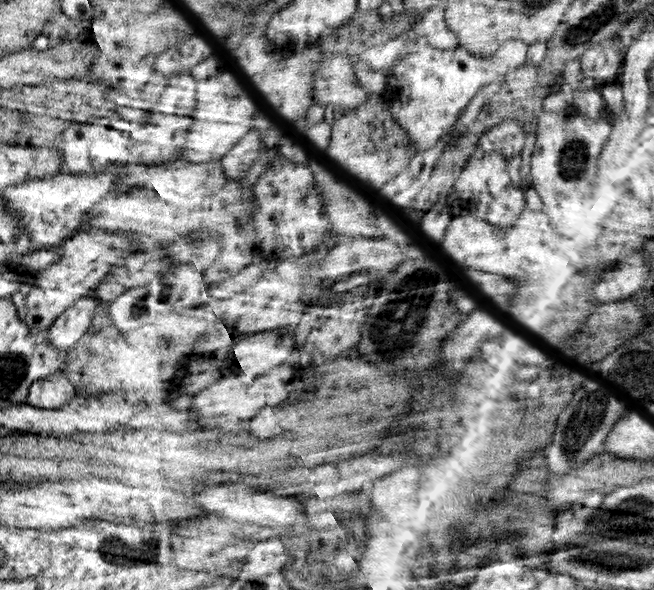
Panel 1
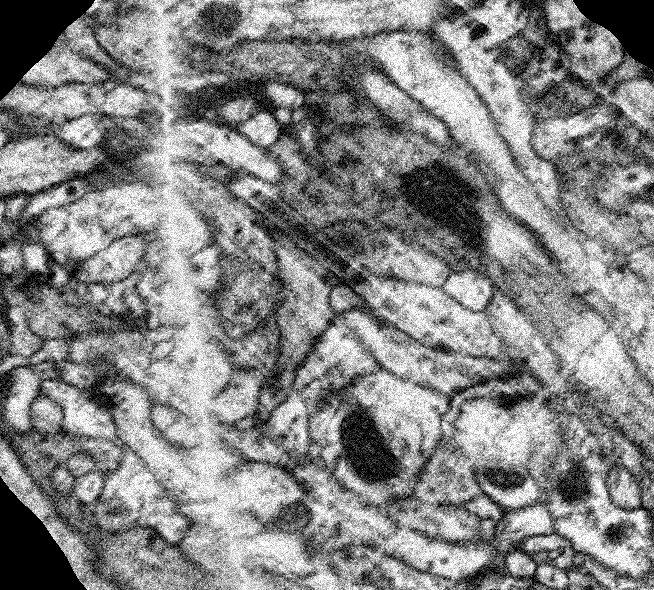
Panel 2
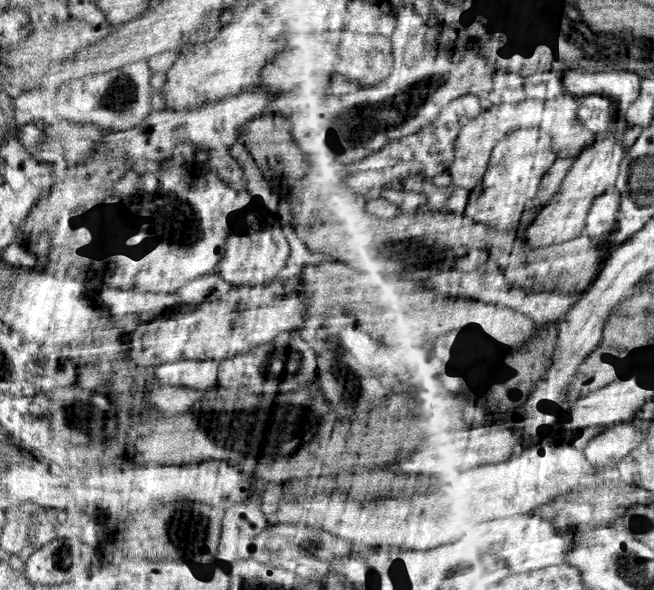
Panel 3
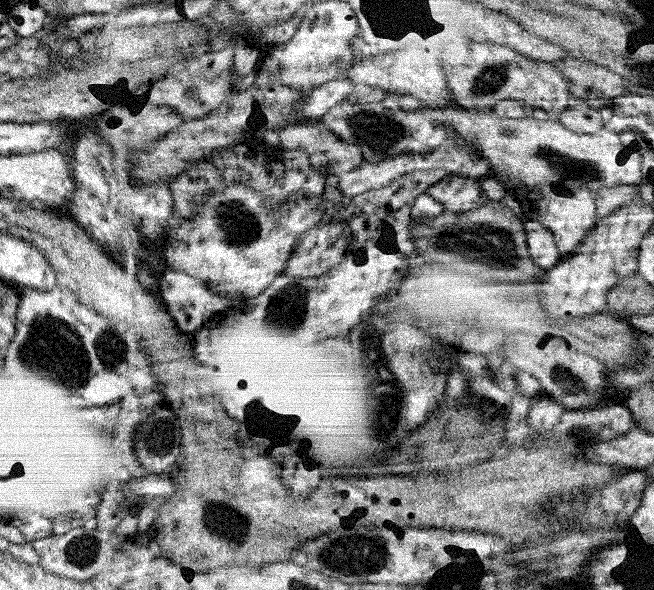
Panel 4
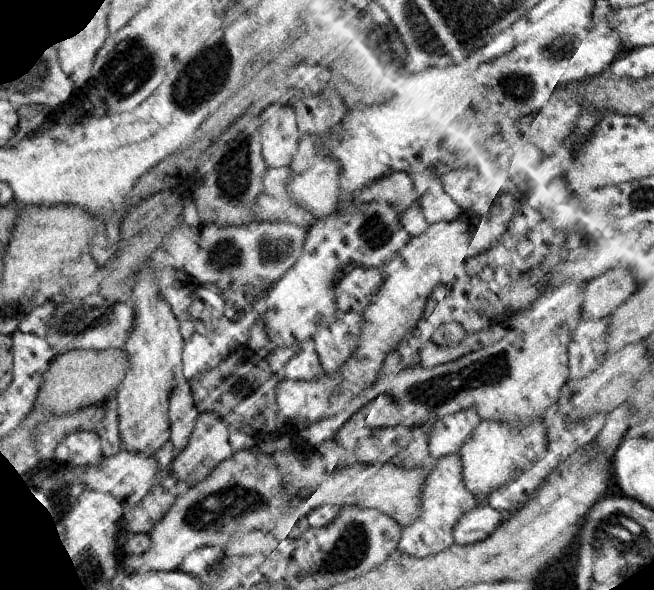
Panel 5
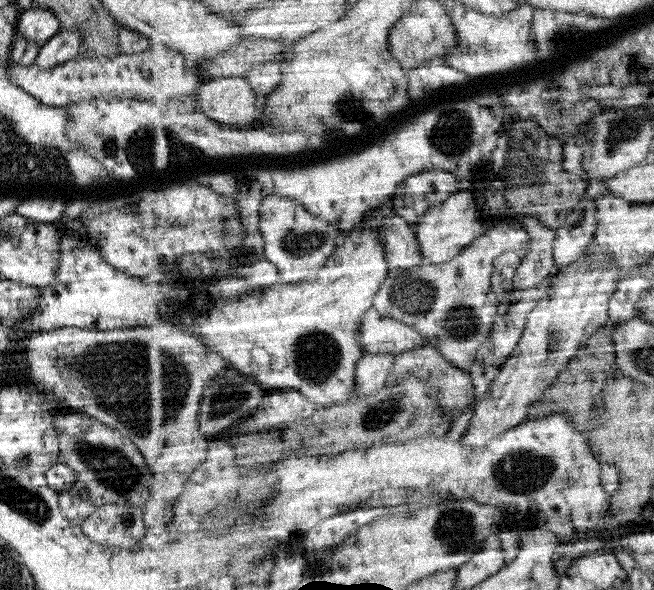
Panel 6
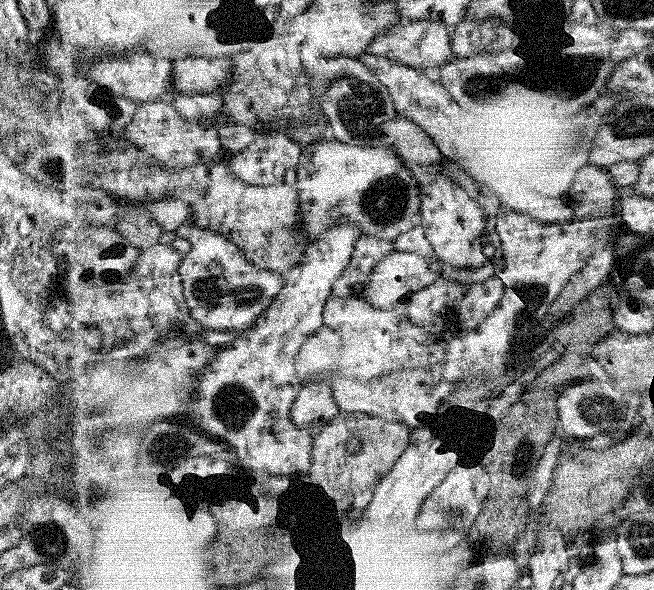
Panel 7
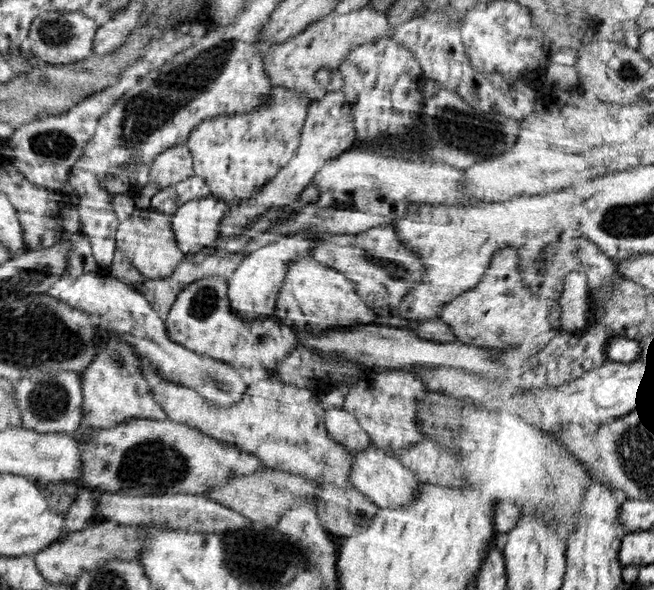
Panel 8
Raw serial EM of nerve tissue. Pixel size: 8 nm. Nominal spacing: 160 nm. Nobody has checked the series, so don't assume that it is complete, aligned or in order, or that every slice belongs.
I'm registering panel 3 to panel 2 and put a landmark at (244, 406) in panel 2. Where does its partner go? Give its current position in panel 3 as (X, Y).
(260, 141)

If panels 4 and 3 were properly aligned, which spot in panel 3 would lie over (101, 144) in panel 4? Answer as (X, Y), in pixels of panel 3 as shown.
(42, 162)

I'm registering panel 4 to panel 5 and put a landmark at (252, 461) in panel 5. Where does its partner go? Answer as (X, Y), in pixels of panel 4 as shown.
(522, 183)

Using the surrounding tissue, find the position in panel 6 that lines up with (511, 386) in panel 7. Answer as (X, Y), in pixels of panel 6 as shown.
(586, 340)

